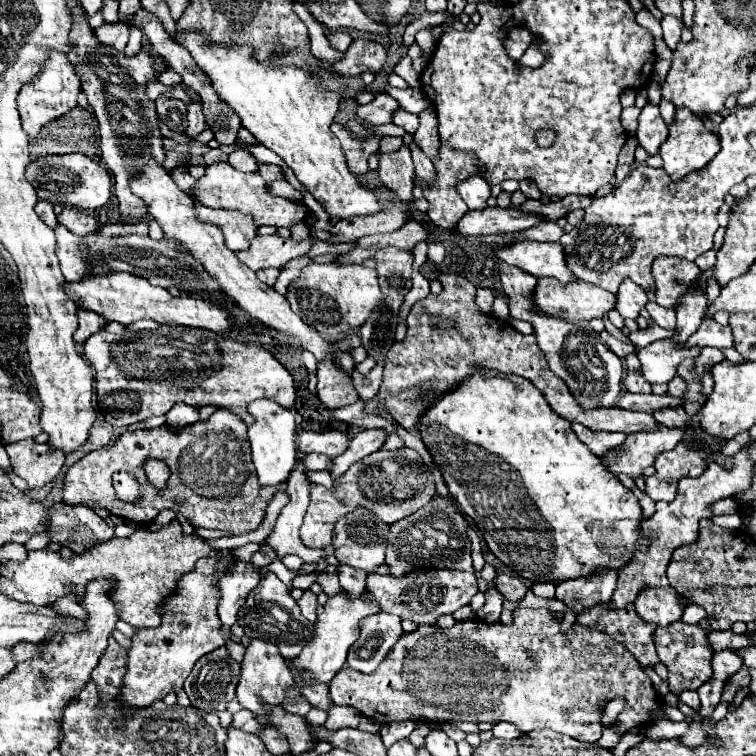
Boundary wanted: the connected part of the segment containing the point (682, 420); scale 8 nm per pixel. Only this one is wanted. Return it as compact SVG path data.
M682 406L656 410L652 416L656 418L656 422L666 424L666 426L684 426L684 424L688 424L688 426L690 426L690 418L688 418L688 414L684 412L684 408L682 408Z

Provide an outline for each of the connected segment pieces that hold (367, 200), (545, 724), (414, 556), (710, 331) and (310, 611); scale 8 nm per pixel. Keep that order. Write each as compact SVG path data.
M198 30L176 34L174 40L190 50L196 64L212 78L218 96L236 110L242 126L286 162L298 182L330 216L342 220L380 212L378 198L348 170L340 140L330 130L342 98L340 92L326 90L322 80L312 78L296 66L262 66L254 60L250 46L212 44Z
M518 608L514 610L514 624L506 626L506 624L486 624L482 620L464 620L464 622L456 622L452 628L436 628L432 626L420 626L416 632L404 634L400 638L400 642L396 642L396 646L388 652L388 658L384 658L384 662L378 666L378 670L374 670L372 674L362 674L356 672L348 666L344 666L336 678L330 682L330 698L334 704L338 706L352 706L356 708L362 716L372 718L381 725L390 724L391 722L402 722L412 720L412 722L490 722L490 724L498 724L498 722L510 722L514 724L518 730L522 732L532 732L532 730L542 730L542 728L550 728L554 732L566 734L570 738L576 738L580 742L598 742L602 732L604 732L604 724L602 724L602 712L606 708L606 704L614 698L624 698L626 700L626 708L624 712L620 712L620 716L614 720L614 724L618 726L616 732L622 736L628 730L636 728L636 726L646 726L650 720L654 720L654 716L658 712L662 712L664 704L656 692L656 688L652 686L652 680L644 674L642 666L636 662L636 658L632 658L632 654L628 654L628 650L624 650L624 646L620 646L618 642L612 642L612 638L608 638L606 634L600 634L596 630L588 630L584 626L574 626L568 634L560 632L560 622L552 620L552 614L548 610L524 610Z
M436 494L432 502L424 508L406 516L394 524L390 524L388 534L388 556L386 566L390 568L388 574L402 576L412 570L428 568L436 562L436 568L450 568L450 570L472 570L472 556L470 556L470 538L468 538L468 520L456 508L454 502Z
M706 318L698 332L694 332L684 344L684 348L704 348L704 346L714 346L714 348L732 348L732 332L730 326L720 326L714 322L714 318Z
M310 590L304 592L304 596L298 600L298 606L300 606L300 612L306 620L310 622L316 622L316 594L312 594Z

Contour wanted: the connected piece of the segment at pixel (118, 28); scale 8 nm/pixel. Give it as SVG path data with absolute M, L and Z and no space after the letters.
M118 22L118 24L102 24L100 28L94 28L92 30L94 34L96 34L96 38L98 38L98 42L100 44L106 44L106 46L112 46L112 48L116 48L116 50L124 50L126 48L126 44L128 44L128 26L126 24L122 24L122 22Z

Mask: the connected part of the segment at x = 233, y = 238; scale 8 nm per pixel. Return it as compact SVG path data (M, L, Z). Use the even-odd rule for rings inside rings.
M195 202L198 219L214 224L224 232L226 246L230 250L246 250L256 236L258 226L249 215L238 210L208 208Z

